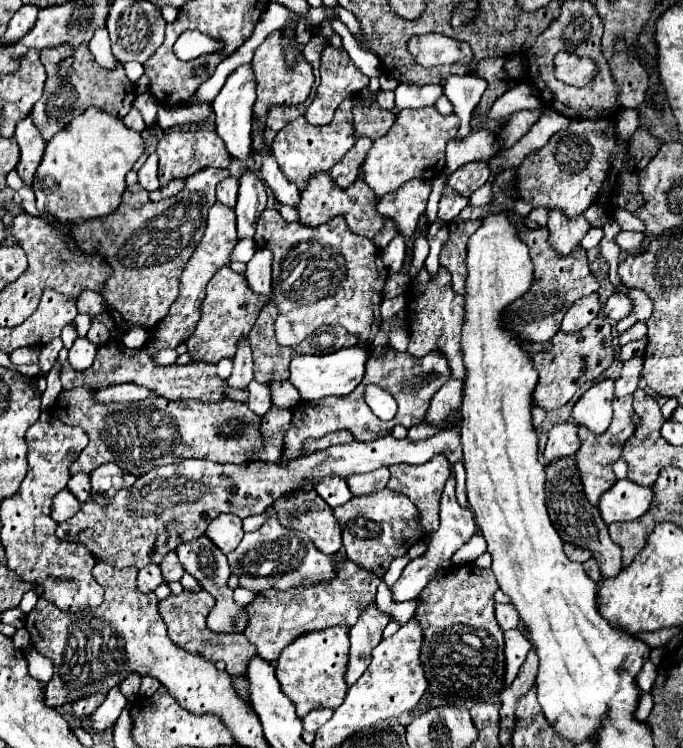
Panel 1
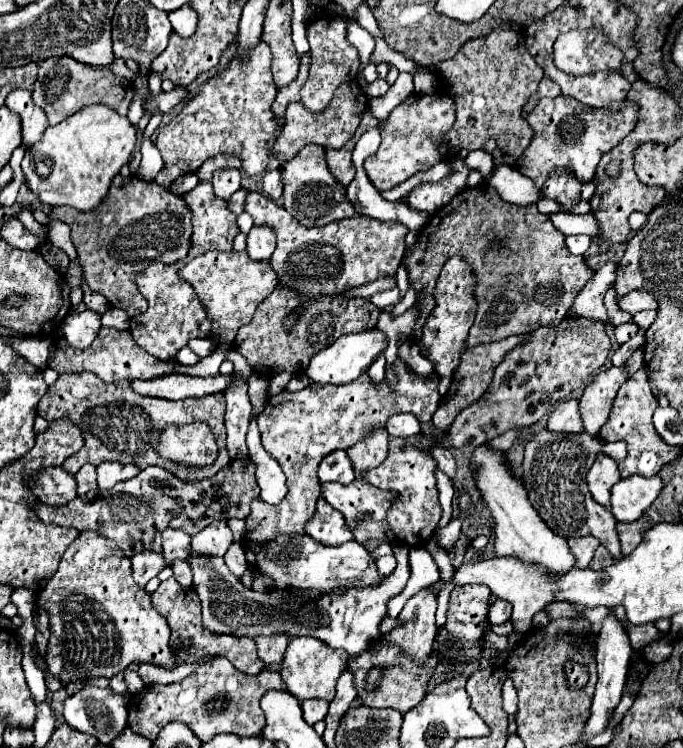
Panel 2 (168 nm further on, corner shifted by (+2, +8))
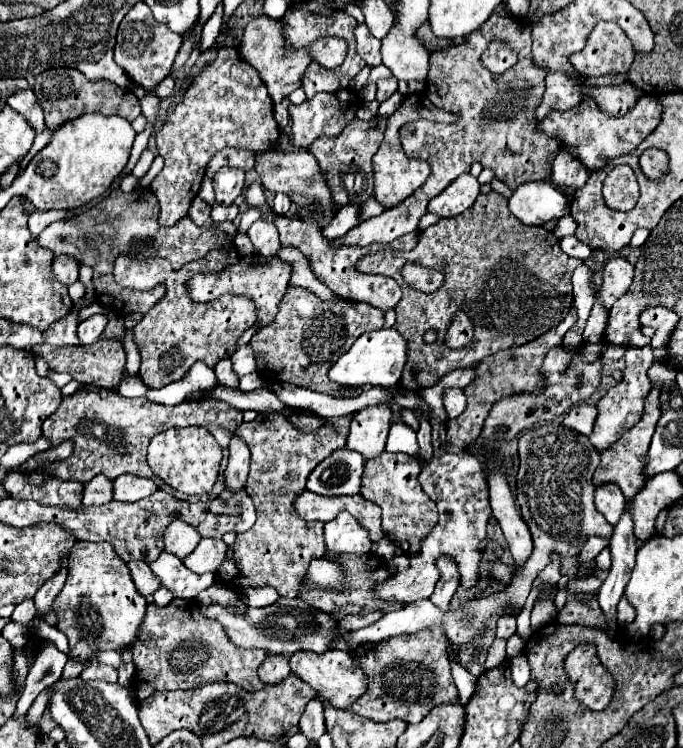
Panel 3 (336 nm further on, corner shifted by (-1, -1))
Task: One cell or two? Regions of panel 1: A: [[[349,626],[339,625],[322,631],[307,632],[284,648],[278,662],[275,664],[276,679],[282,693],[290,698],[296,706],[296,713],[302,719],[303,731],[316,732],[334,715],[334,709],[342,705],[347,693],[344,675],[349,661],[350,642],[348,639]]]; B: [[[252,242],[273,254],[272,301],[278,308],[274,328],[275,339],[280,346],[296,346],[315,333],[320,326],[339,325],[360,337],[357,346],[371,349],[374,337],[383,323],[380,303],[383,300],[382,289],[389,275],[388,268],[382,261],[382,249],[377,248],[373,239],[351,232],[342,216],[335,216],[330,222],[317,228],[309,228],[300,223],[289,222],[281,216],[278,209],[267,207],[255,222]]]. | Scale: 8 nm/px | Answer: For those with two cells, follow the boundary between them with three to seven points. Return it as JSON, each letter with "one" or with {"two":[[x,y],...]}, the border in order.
{"A":{"two":[[333,709],[331,707],[313,709],[303,719]]},"B":"one"}

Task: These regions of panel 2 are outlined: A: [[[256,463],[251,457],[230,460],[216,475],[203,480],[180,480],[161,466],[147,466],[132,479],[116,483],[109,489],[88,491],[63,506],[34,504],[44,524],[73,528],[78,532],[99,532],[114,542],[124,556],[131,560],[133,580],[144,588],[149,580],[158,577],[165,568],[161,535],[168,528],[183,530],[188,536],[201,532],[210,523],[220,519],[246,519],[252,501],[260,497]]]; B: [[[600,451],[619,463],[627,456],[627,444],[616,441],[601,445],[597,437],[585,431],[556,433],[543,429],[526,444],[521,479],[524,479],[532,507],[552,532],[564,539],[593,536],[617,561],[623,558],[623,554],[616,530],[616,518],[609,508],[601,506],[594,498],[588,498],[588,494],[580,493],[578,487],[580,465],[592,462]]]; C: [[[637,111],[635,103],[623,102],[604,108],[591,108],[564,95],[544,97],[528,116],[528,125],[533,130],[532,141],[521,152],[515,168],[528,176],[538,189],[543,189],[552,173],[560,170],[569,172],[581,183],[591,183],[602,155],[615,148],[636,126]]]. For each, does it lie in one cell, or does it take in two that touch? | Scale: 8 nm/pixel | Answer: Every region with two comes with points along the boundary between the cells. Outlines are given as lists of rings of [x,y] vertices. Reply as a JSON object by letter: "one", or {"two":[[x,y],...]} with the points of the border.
{"A":{"two":[[160,553],[153,550],[142,550],[134,553],[129,558]]},"B":"one","C":"one"}

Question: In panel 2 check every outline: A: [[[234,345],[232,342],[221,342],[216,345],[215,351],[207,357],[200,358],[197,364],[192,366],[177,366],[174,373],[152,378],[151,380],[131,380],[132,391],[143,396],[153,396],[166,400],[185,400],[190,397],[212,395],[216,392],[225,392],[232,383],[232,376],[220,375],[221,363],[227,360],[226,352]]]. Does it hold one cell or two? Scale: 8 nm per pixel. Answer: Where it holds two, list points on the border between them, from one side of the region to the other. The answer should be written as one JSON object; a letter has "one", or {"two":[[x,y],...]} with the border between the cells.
{"A":{"two":[[174,373],[185,373],[201,377],[219,375]]}}

